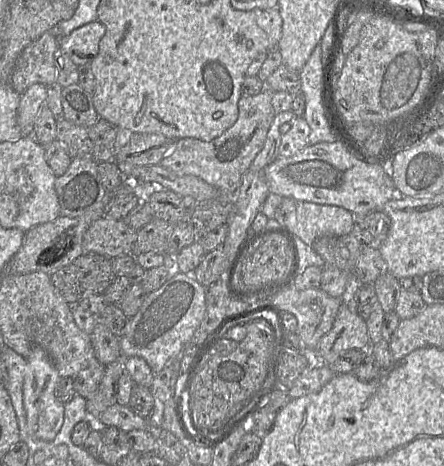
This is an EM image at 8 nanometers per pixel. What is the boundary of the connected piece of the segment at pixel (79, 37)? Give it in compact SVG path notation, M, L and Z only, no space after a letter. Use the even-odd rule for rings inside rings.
M98 20L85 24L59 38L59 48L76 66L90 64L98 54L105 26Z

